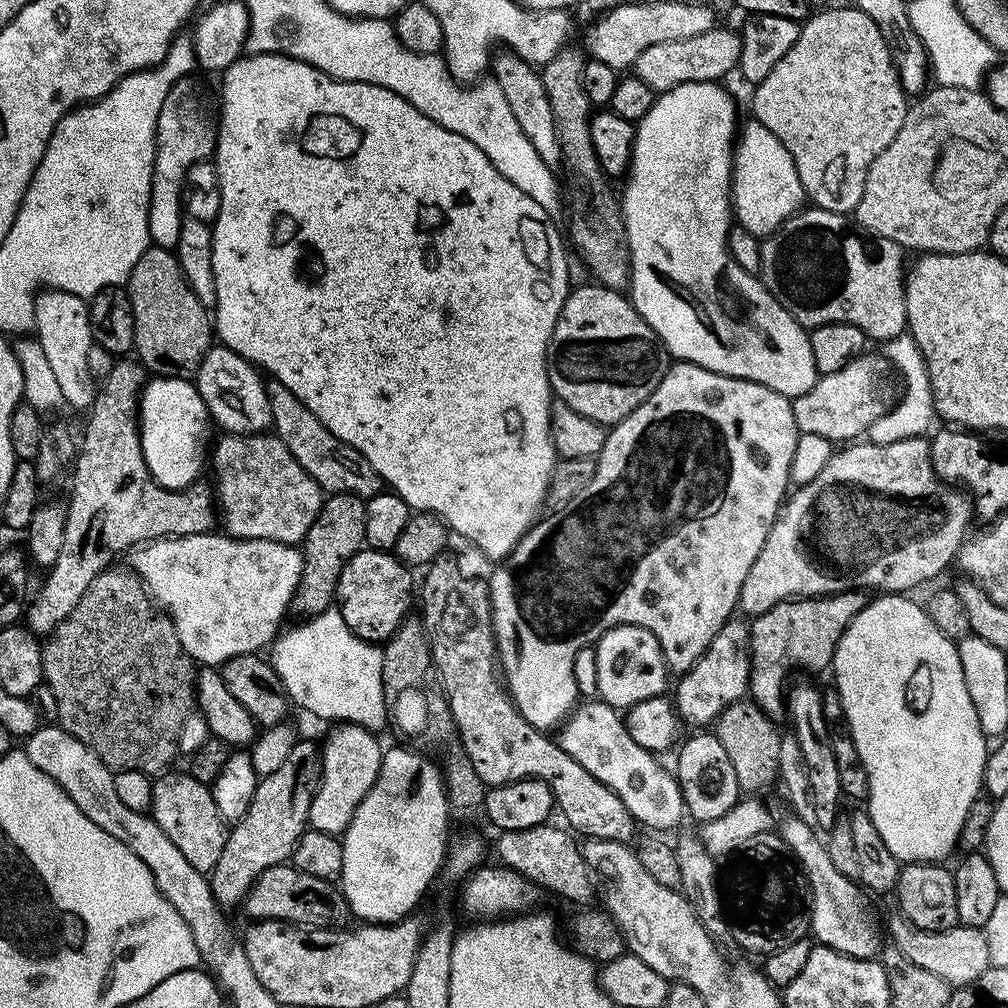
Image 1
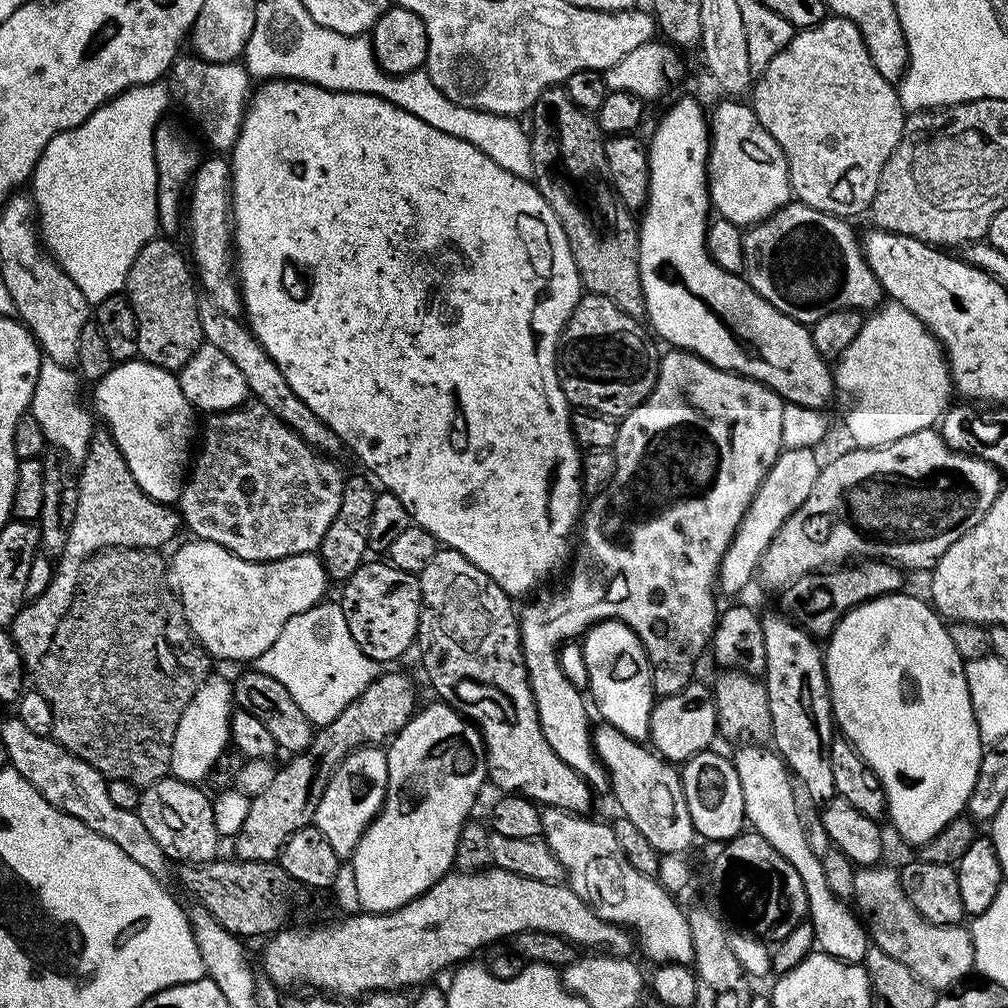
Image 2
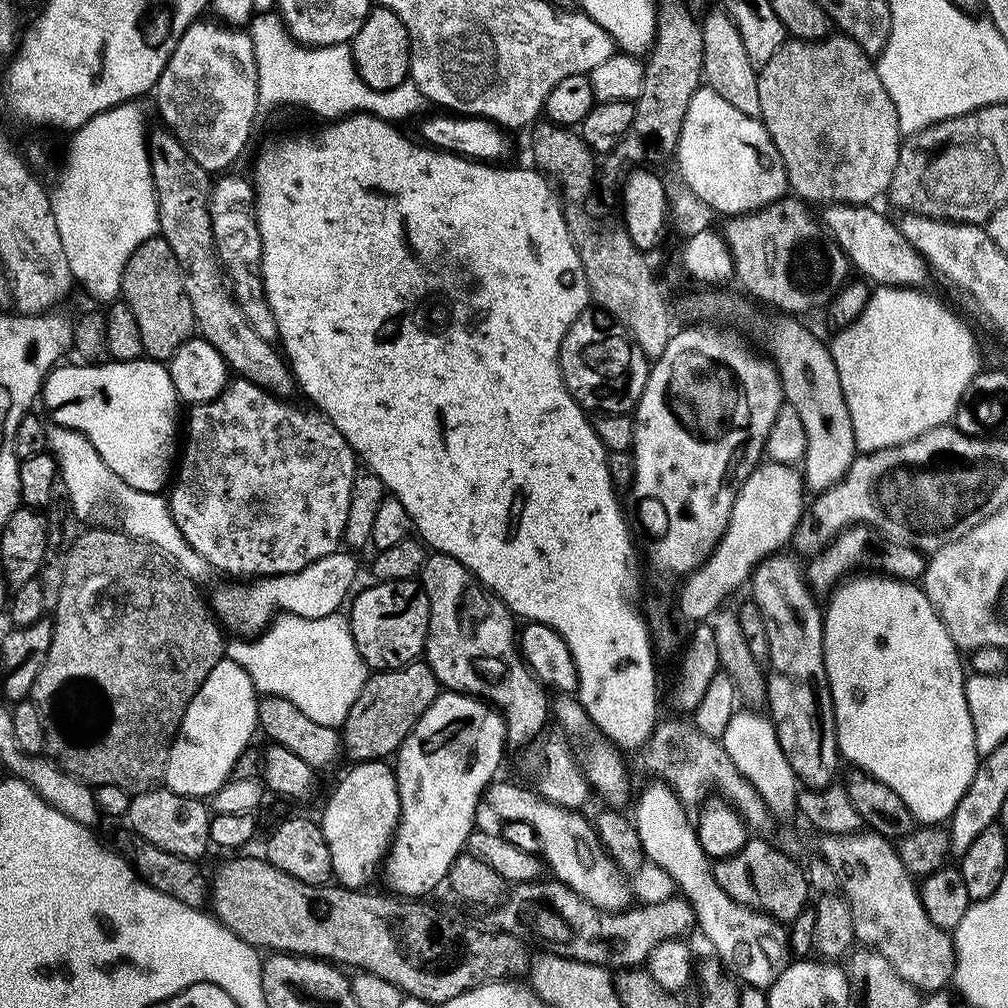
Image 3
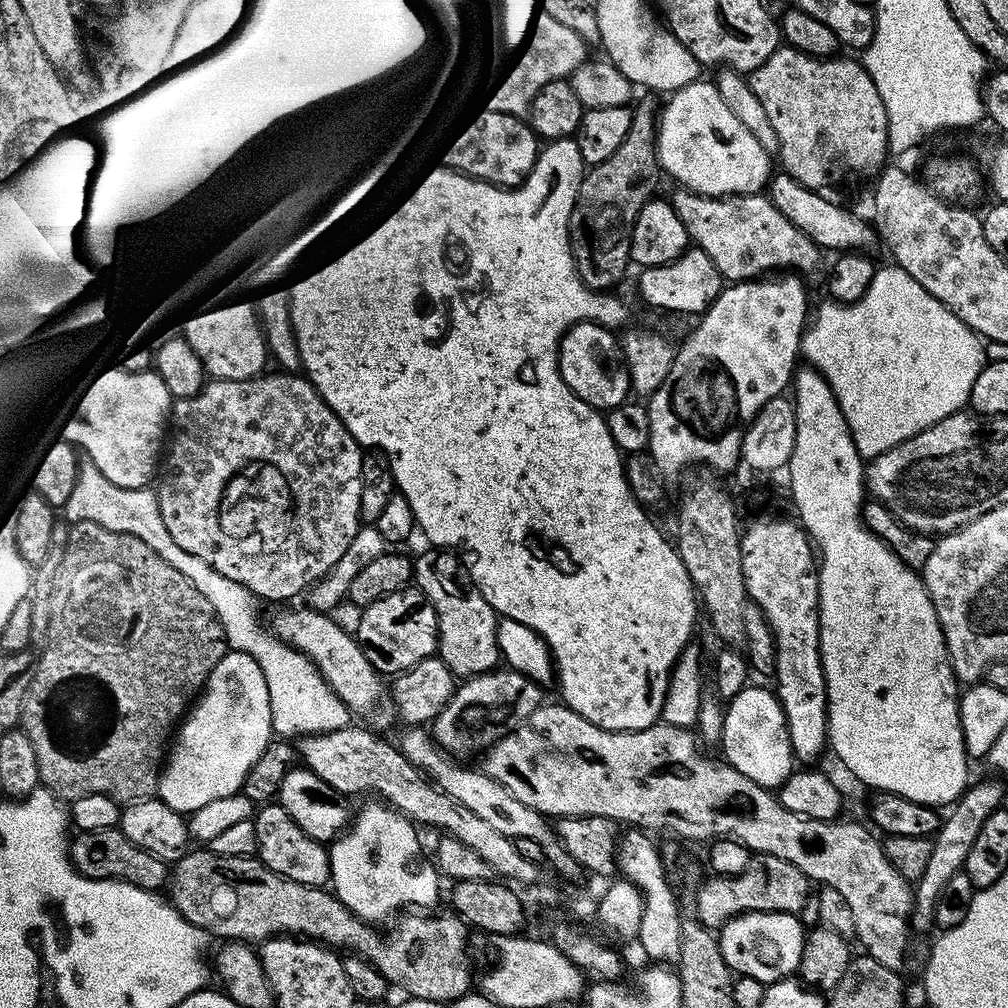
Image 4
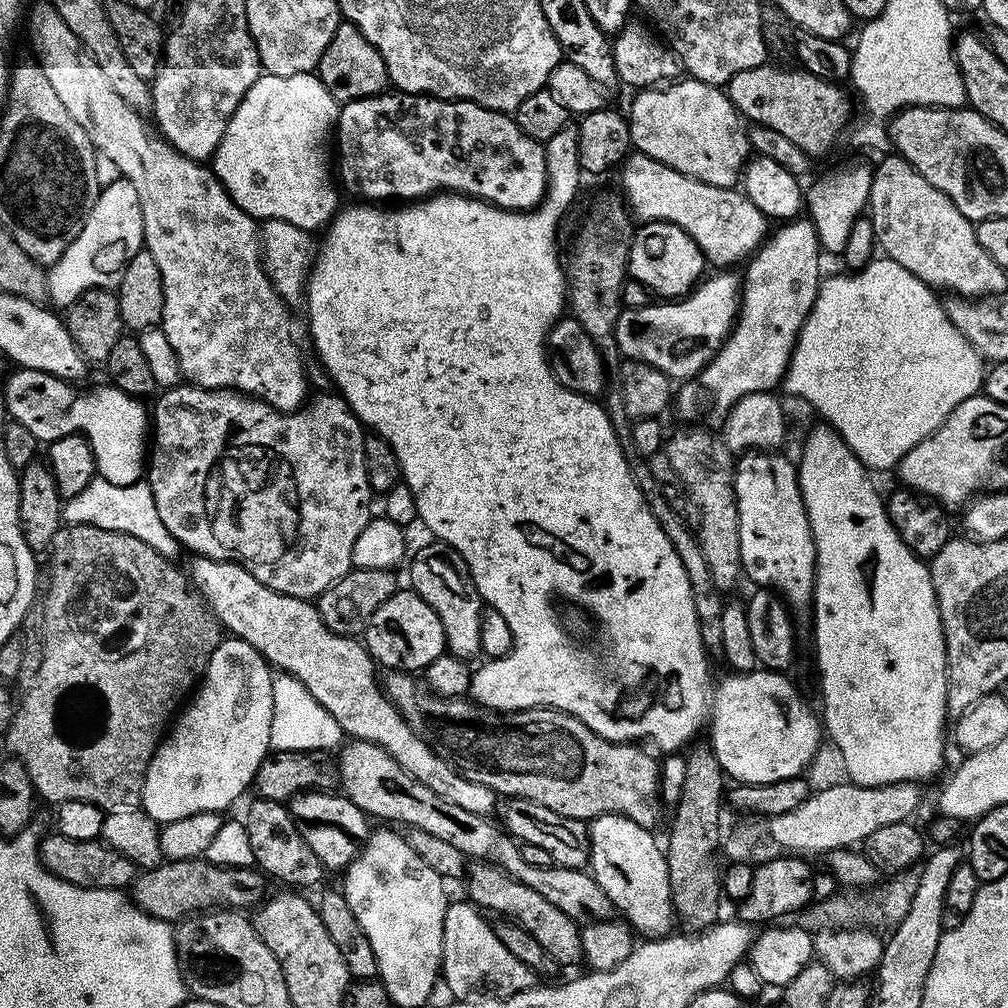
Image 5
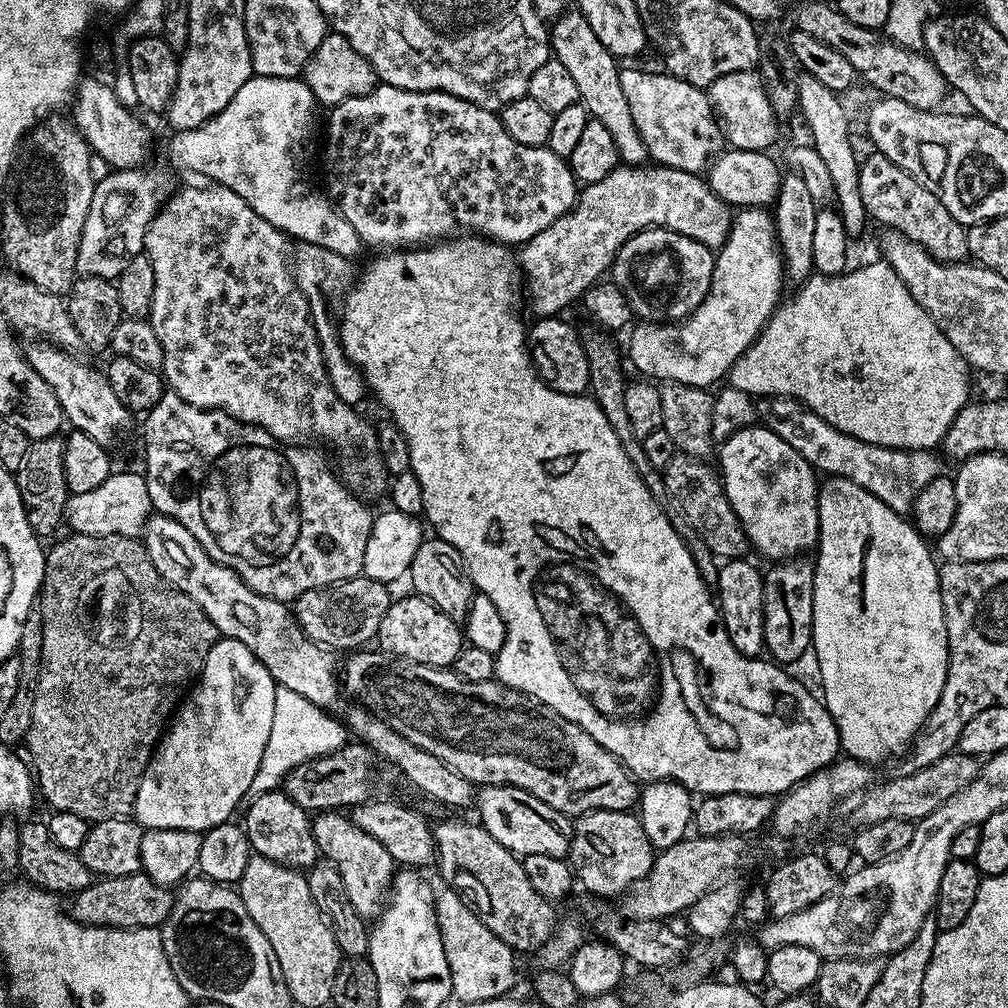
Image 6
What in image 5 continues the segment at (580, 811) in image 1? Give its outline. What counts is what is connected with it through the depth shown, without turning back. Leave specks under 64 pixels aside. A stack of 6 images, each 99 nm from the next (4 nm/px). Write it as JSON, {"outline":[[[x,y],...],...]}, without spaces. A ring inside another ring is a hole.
{"outline":[[[431,543],[422,545],[412,560],[412,569],[408,572],[409,578],[412,579],[411,591],[418,593],[426,602],[426,606],[430,606],[434,614],[438,614],[438,622],[442,622],[444,631],[447,655],[471,661],[472,656],[481,655],[482,601],[480,595],[463,558],[449,544]]]}

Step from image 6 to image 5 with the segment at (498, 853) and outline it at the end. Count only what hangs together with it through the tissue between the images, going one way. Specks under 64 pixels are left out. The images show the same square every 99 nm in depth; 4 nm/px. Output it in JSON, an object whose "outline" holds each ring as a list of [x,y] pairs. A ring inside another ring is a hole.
{"outline":[[[472,862],[467,865],[467,880],[469,896],[467,899],[477,909],[485,913],[493,912],[496,916],[504,916],[500,918],[530,934],[530,938],[534,938],[534,942],[538,942],[538,946],[542,946],[542,950],[546,950],[546,954],[550,954],[550,958],[554,958],[557,965],[581,963],[583,957],[583,946],[580,941],[581,925],[566,914],[562,914],[558,906],[546,902],[546,898],[542,898],[538,890],[530,890],[530,886],[518,882],[513,876],[506,875],[496,865],[483,862]]]}

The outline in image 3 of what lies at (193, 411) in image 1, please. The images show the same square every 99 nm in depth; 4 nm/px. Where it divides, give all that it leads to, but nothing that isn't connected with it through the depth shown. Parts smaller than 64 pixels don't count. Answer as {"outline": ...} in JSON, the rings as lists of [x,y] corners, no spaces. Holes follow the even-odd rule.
{"outline":[[[141,358],[138,360],[121,360],[119,362],[105,362],[103,364],[85,364],[83,362],[75,362],[76,364],[61,363],[59,366],[49,372],[48,377],[44,379],[42,389],[42,404],[48,408],[52,408],[46,412],[47,419],[52,424],[57,424],[63,428],[73,428],[78,430],[84,436],[90,438],[90,442],[94,446],[94,450],[98,450],[98,454],[102,458],[102,462],[106,462],[108,469],[118,478],[122,478],[122,482],[126,482],[134,490],[142,490],[143,492],[160,492],[161,489],[169,483],[170,477],[174,472],[174,457],[178,452],[178,436],[176,440],[176,404],[178,405],[178,397],[174,390],[174,382],[170,378],[167,367],[159,360],[150,360]]]}

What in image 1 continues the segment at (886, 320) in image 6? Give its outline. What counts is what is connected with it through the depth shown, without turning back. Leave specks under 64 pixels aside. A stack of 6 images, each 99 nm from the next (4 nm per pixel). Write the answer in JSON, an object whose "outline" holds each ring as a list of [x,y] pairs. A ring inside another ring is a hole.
{"outline":[[[911,335],[896,336],[887,341],[886,348],[888,348],[888,352],[886,351],[888,363],[892,365],[898,376],[900,372],[901,378],[904,379],[904,397],[889,412],[887,409],[881,414],[866,430],[867,439],[874,444],[889,444],[906,438],[924,436],[933,427],[931,424],[932,420],[934,421],[928,364],[924,361],[924,355],[918,350],[918,346],[912,340]]]}

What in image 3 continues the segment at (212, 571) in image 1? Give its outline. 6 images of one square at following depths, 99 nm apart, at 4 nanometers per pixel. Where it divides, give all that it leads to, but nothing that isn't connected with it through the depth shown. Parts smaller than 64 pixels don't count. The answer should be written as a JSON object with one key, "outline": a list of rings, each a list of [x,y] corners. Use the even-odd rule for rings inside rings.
{"outline":[[[337,550],[326,558],[318,558],[318,562],[294,574],[253,579],[249,588],[244,582],[228,582],[232,584],[216,592],[214,615],[225,629],[233,628],[236,631],[233,633],[244,638],[251,638],[263,632],[279,612],[302,618],[337,615],[345,607],[353,591],[352,583],[356,580],[356,560],[351,555],[355,556],[351,551]]]}

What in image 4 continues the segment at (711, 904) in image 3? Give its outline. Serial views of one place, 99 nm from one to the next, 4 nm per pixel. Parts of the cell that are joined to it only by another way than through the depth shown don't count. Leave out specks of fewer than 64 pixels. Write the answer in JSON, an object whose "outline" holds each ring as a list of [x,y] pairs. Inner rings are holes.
{"outline":[[[745,912],[733,916],[720,929],[718,939],[729,971],[755,978],[764,985],[787,980],[800,967],[806,928],[791,912]]]}

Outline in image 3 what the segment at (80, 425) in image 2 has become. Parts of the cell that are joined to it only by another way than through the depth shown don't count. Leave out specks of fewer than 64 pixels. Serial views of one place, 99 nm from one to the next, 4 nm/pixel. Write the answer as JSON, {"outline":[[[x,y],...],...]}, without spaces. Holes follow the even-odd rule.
{"outline":[[[52,424],[48,430],[48,451],[56,460],[58,480],[64,484],[64,492],[72,503],[72,512],[80,520],[88,520],[96,516],[100,508],[108,508],[113,504],[120,515],[119,527],[129,532],[134,538],[145,540],[152,544],[158,551],[169,557],[179,571],[193,581],[200,582],[204,575],[210,572],[208,563],[182,538],[182,530],[174,522],[174,518],[168,509],[167,499],[160,492],[143,492],[134,490],[122,478],[118,478],[102,462],[98,450],[90,442],[88,436],[84,436],[73,428],[63,428]]]}

